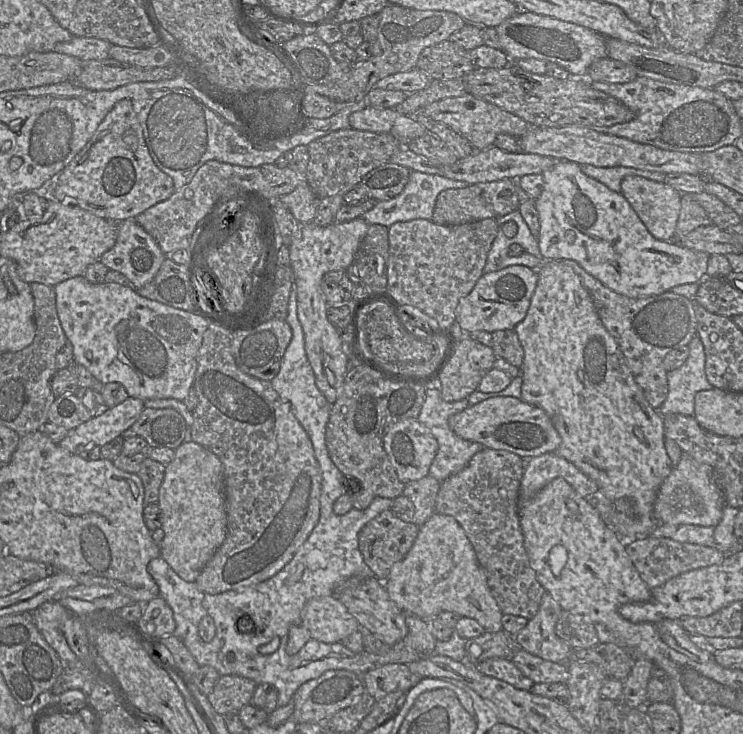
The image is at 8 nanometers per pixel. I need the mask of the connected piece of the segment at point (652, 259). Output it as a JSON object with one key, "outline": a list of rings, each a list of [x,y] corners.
{"outline":[[[560,160],[541,175],[544,187],[534,205],[540,224],[537,241],[544,258],[574,260],[606,287],[630,298],[659,295],[675,286],[700,283],[707,276],[709,254],[685,248],[675,240],[654,238],[621,193],[585,175],[579,164]]]}

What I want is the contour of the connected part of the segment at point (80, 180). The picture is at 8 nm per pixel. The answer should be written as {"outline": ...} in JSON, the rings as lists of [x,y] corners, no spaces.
{"outline":[[[122,99],[107,113],[87,144],[59,173],[54,197],[59,202],[77,204],[98,217],[121,222],[135,219],[174,192],[173,179],[161,171],[151,158],[131,100]]]}

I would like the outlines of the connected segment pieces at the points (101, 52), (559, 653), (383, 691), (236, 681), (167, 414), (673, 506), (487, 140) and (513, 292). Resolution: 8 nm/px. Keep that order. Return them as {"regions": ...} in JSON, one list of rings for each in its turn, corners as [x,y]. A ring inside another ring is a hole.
{"regions":[[[[73,36],[70,40],[57,43],[52,52],[77,57],[81,61],[109,58],[111,43],[93,37]]],[[[546,591],[537,614],[519,631],[514,640],[517,648],[555,663],[567,663],[573,650],[555,632],[563,609]]],[[[387,663],[362,675],[366,693],[376,700],[397,690],[407,693],[420,679],[420,676],[411,672],[407,664],[402,663]]],[[[224,675],[207,697],[218,714],[238,714],[242,707],[251,703],[257,685],[248,678]]],[[[144,408],[138,420],[121,434],[142,437],[150,447],[176,449],[186,436],[183,416],[172,408]]],[[[682,453],[679,463],[662,482],[654,503],[658,524],[698,525],[716,527],[725,508],[724,495],[717,484],[713,468]]],[[[469,93],[433,102],[424,108],[424,113],[433,120],[447,125],[456,133],[467,139],[475,150],[483,150],[493,146],[499,134],[508,134],[519,138],[531,126],[520,117],[494,104],[478,99]]],[[[512,265],[484,273],[473,290],[460,299],[455,309],[455,320],[469,333],[514,329],[527,314],[537,281],[537,272],[524,265]]]]}

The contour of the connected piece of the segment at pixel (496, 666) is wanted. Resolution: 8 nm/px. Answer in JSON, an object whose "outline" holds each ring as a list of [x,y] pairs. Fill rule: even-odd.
{"outline":[[[489,658],[476,663],[474,667],[482,674],[507,682],[519,690],[529,691],[534,684],[514,665],[511,659]]]}

